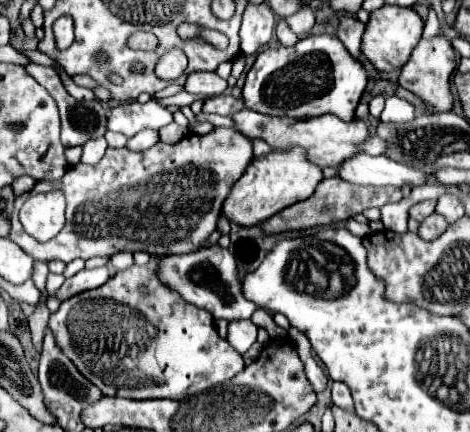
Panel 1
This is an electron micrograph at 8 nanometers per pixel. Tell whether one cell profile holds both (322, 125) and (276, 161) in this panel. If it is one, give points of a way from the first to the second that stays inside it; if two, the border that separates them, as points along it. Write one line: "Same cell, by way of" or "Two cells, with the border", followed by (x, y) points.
Two cells, with the border (272, 149), (288, 152), (290, 151), (290, 149), (301, 147), (305, 151), (306, 157), (309, 159), (309, 162), (316, 164), (319, 168), (322, 169)

